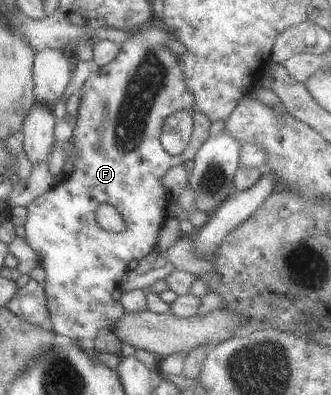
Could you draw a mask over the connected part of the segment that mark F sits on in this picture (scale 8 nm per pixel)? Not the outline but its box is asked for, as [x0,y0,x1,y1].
[22,20,210,339]

